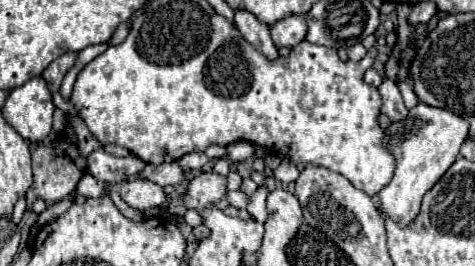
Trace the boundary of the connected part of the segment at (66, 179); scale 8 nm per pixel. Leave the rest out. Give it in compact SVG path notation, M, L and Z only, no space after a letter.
M65 116L67 126L61 134L57 134L51 142L43 142L37 146L37 150L33 152L33 186L27 192L27 210L33 208L33 202L37 198L45 200L47 204L55 204L59 200L69 198L75 192L77 182L81 180L81 176L85 174L87 168L87 158L81 154L79 150L79 142L77 142L77 134L69 122L69 116Z

